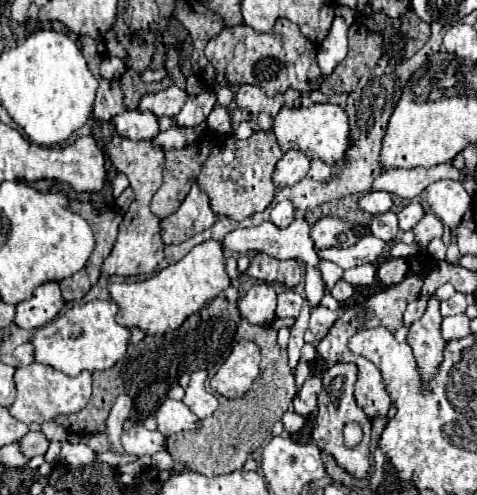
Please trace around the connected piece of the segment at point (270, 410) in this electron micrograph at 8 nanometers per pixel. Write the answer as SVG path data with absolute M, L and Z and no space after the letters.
M243 318L239 322L235 340L253 340L261 346L261 374L255 380L255 386L251 386L243 398L219 398L219 408L205 420L199 420L199 430L187 430L167 438L167 452L173 456L173 460L209 478L241 470L247 456L263 444L263 440L271 434L273 424L281 420L297 394L295 378L287 364L287 350L277 344L277 330L271 326L249 324Z

